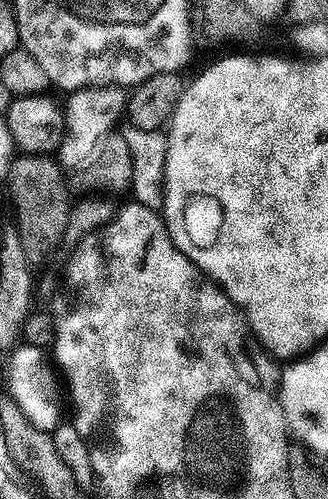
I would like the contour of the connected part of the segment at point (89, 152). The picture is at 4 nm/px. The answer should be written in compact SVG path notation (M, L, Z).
M119 85L86 86L70 91L65 102L65 135L57 151L57 161L64 171L80 170L92 162L101 148L101 140L109 136L124 117L129 94Z

